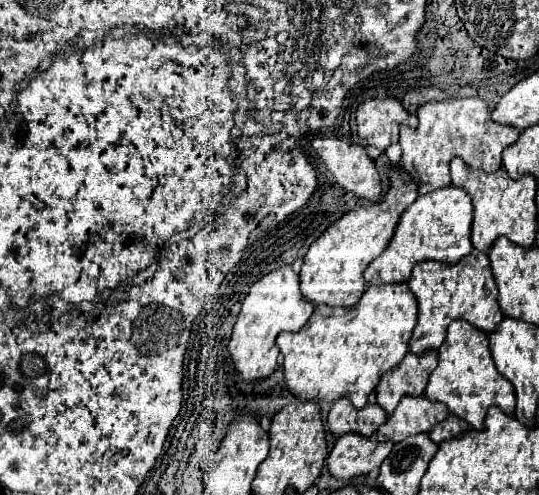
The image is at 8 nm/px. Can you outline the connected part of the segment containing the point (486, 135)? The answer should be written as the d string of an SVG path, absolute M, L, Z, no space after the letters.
M480 97L472 99L444 99L428 101L418 107L418 127L400 131L402 163L406 171L416 171L420 179L420 193L430 193L448 187L448 163L452 157L462 157L468 167L494 171L502 165L502 149L514 143L520 131L512 125L500 125L490 117L492 109Z

